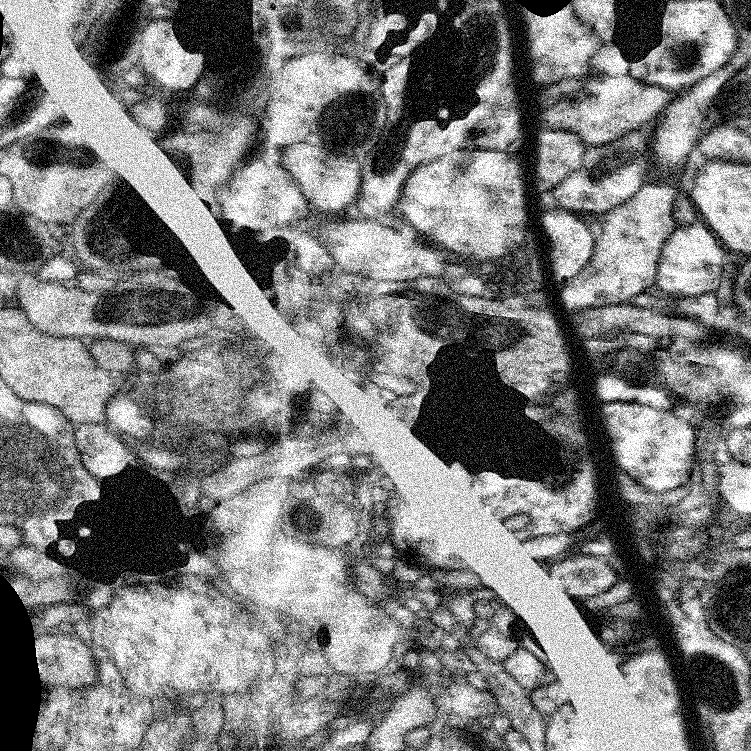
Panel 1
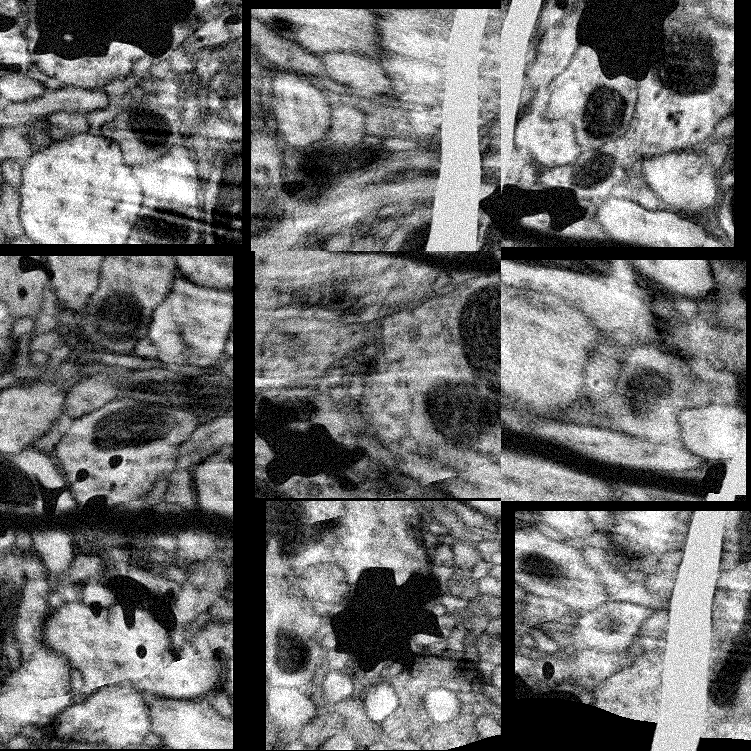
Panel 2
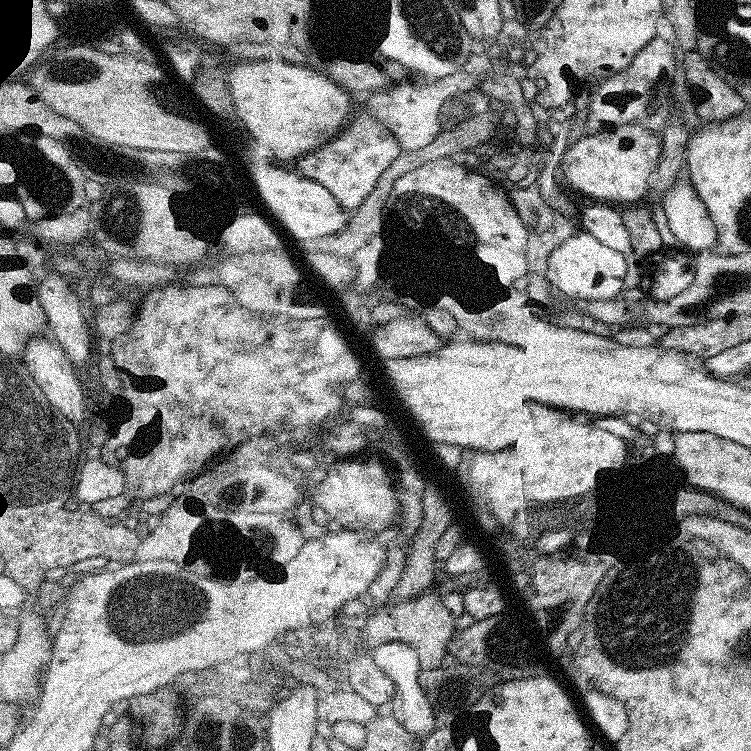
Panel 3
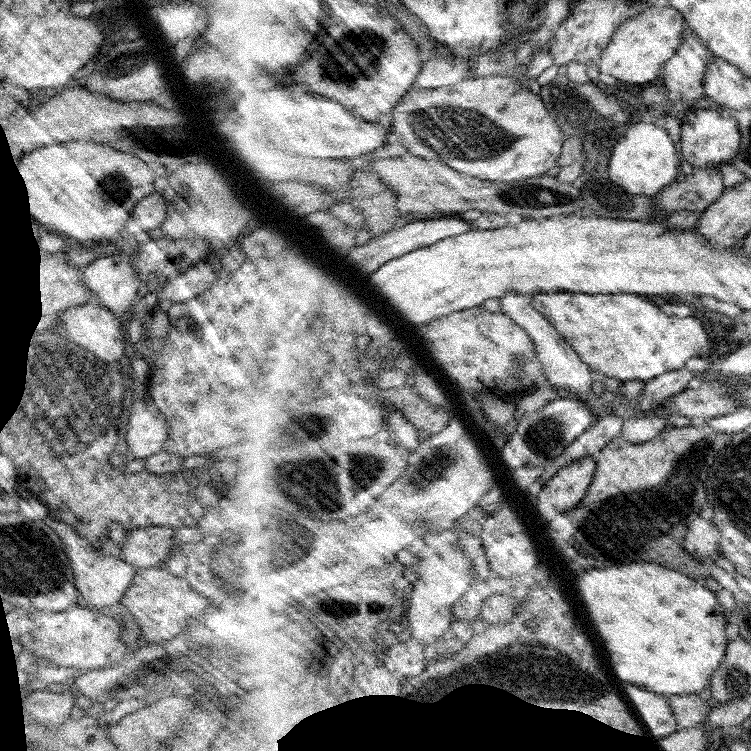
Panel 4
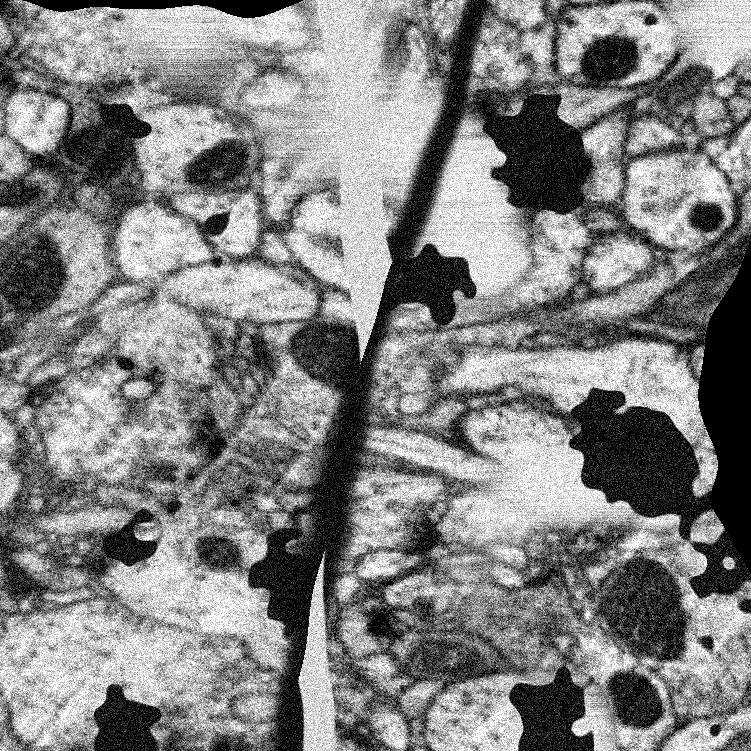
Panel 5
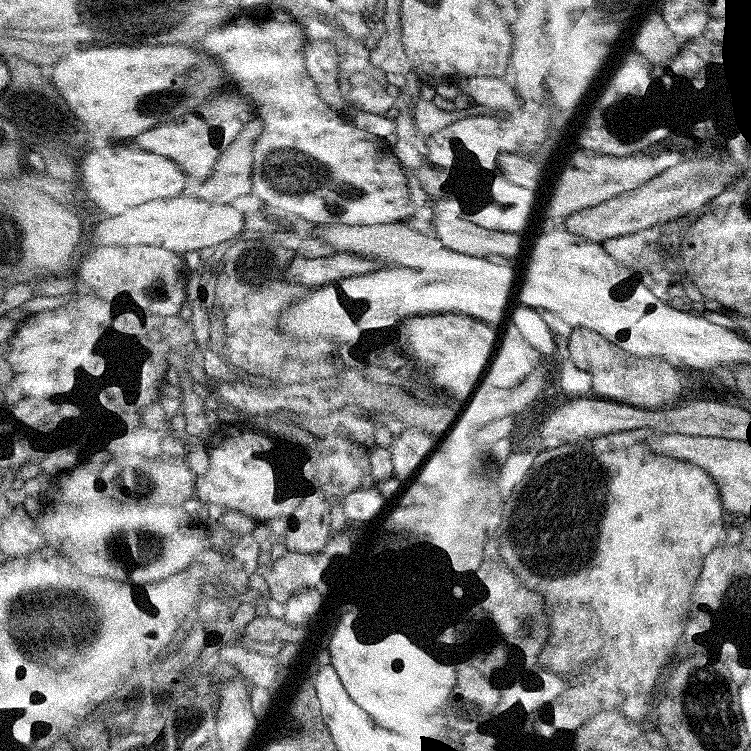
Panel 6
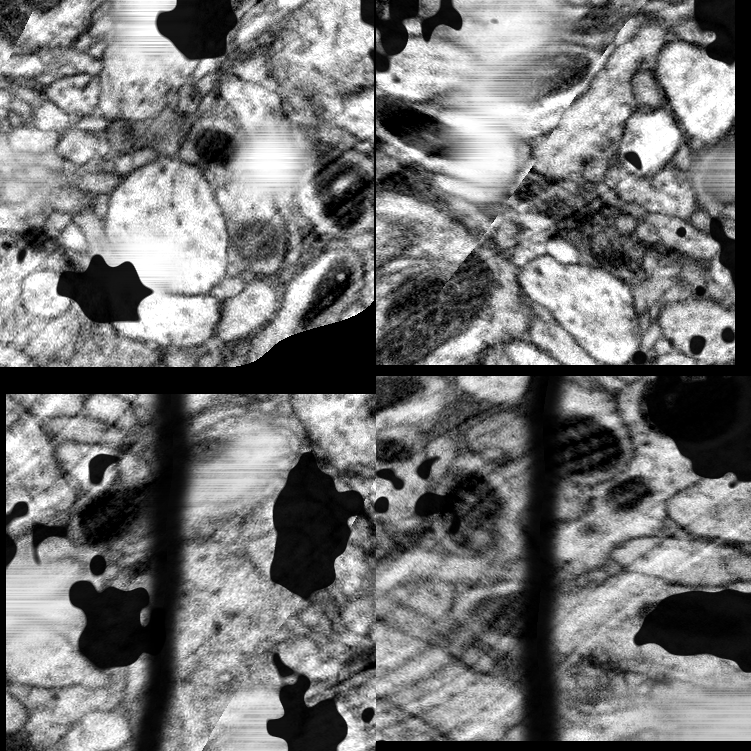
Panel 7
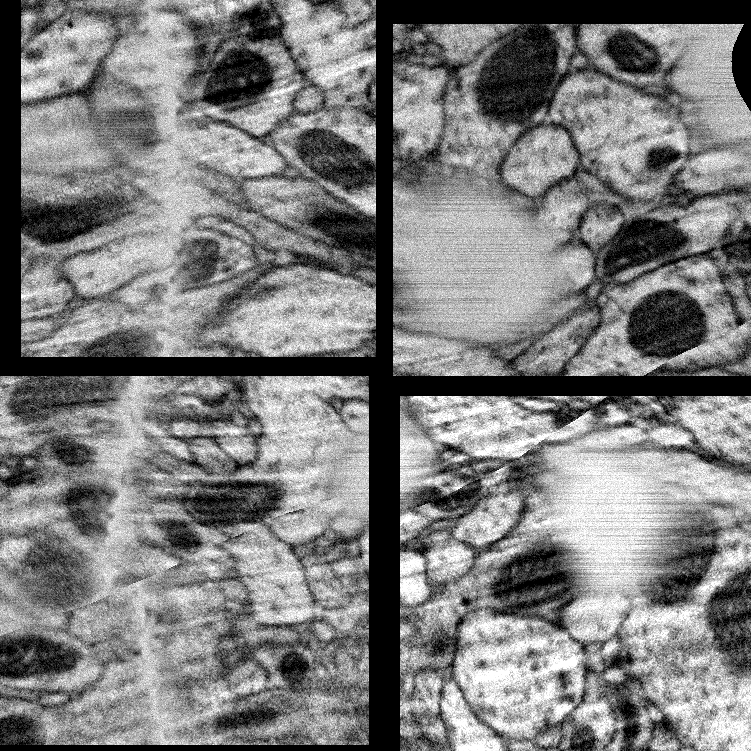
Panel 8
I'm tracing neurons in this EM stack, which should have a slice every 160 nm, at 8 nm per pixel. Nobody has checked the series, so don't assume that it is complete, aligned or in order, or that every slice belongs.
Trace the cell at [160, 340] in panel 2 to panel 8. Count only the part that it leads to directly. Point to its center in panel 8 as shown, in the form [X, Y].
[640, 43]

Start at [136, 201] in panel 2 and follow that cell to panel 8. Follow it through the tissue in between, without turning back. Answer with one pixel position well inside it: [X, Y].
[521, 678]

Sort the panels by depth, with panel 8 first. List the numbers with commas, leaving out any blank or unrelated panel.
8, 4, 3, 6, 5, 1, 7, 2

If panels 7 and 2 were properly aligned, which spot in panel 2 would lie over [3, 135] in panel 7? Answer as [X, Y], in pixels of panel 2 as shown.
[444, 557]

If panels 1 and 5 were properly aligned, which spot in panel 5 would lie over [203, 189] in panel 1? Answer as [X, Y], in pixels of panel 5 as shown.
[85, 247]

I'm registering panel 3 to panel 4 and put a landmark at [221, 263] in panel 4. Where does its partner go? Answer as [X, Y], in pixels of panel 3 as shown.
[156, 304]

